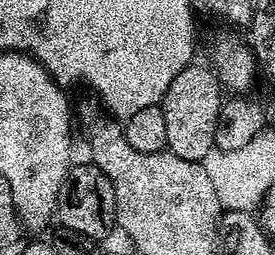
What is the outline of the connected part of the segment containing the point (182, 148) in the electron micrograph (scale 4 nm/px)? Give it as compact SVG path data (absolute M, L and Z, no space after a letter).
M199 62L188 64L177 78L173 78L173 82L169 82L169 90L165 90L163 95L161 107L165 114L166 151L177 154L177 158L203 161L216 147L215 131L224 103L225 92L214 71L210 67L202 68Z

